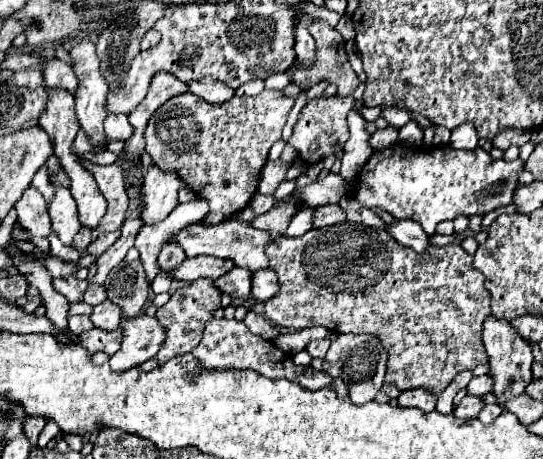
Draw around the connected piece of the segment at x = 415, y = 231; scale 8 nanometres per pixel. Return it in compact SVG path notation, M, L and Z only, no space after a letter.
M395 221L393 225L389 225L389 235L397 243L403 243L405 247L411 247L413 251L419 251L419 253L431 247L431 241L425 235L423 227L419 227L419 223L415 221Z

